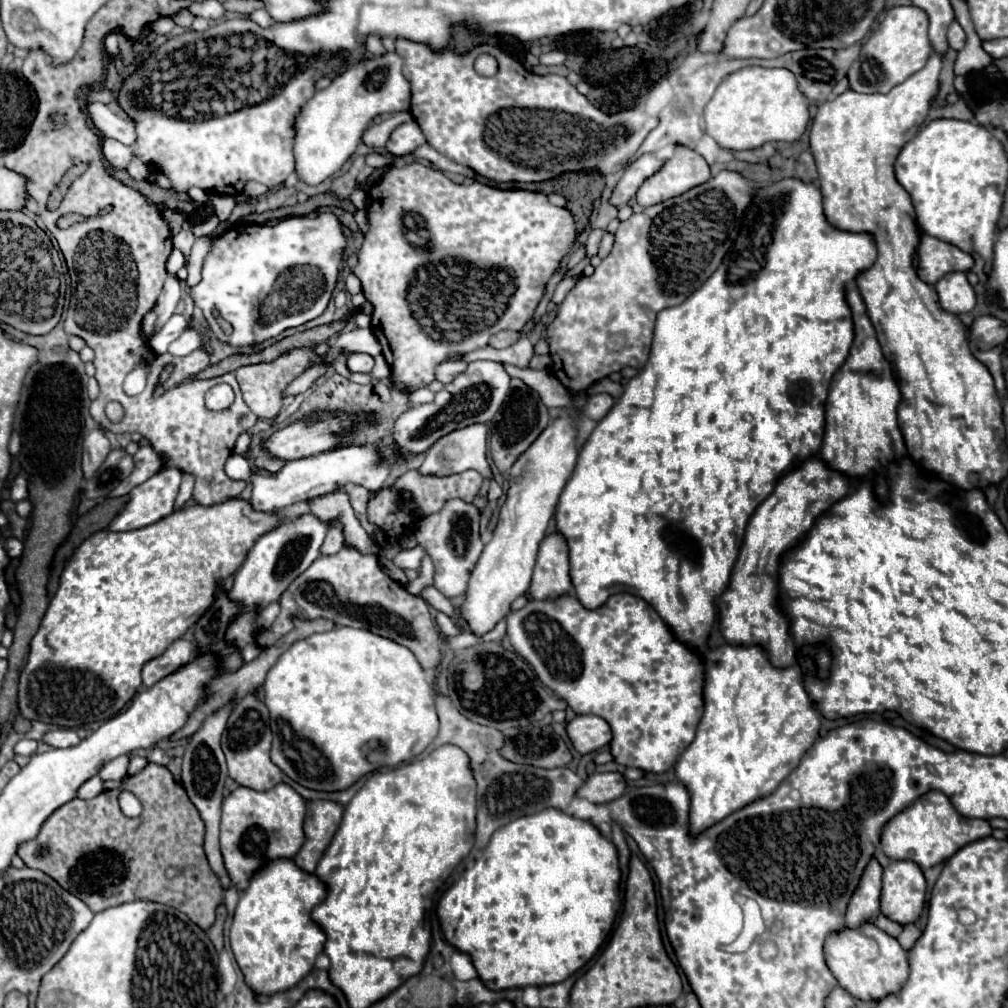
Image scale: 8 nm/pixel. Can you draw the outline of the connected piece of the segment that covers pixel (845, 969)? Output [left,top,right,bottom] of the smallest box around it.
[825,922,909,1000]

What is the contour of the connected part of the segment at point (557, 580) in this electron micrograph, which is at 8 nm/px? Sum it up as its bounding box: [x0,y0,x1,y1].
[529,530,573,600]

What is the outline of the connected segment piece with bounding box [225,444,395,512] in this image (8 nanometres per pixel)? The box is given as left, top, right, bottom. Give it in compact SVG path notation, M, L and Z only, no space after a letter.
M369 444L369 446L349 446L349 448L341 448L335 452L325 452L325 454L317 454L317 456L309 456L309 458L301 458L301 460L293 460L287 462L277 474L273 476L261 476L251 472L247 460L243 456L233 454L227 464L225 464L225 472L231 478L241 478L251 482L253 490L251 490L251 498L249 504L253 510L257 512L273 512L285 506L291 506L299 500L309 500L327 492L337 490L339 486L345 486L347 482L353 484L361 484L365 486L369 492L379 492L389 476L389 466L377 466L375 460L377 456L391 456L393 452L393 444Z

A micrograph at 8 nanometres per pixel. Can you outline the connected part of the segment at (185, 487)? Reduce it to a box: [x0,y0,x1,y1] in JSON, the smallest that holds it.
[175,474,193,510]

